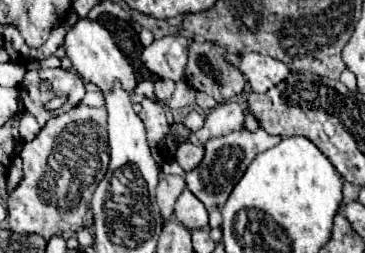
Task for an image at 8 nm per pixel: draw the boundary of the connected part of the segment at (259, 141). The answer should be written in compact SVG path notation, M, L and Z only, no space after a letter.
M258 128L256 132L248 132L248 130L230 132L230 134L220 136L220 138L210 138L204 144L206 154L194 170L186 172L186 184L188 184L188 190L206 206L206 210L210 214L210 228L220 228L222 208L224 208L232 188L238 184L238 180L244 176L246 168L254 160L254 156L258 152L264 152L264 150L276 146L278 142L280 142L280 136L270 136L268 132Z

